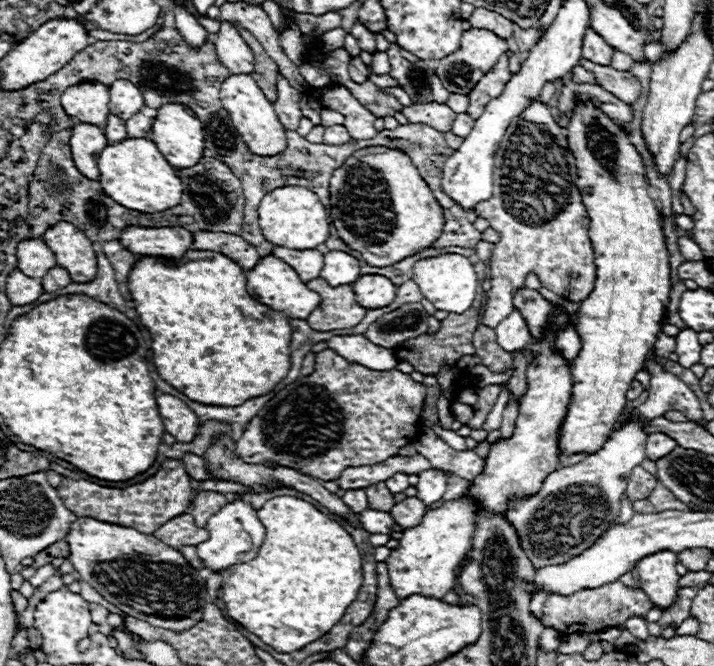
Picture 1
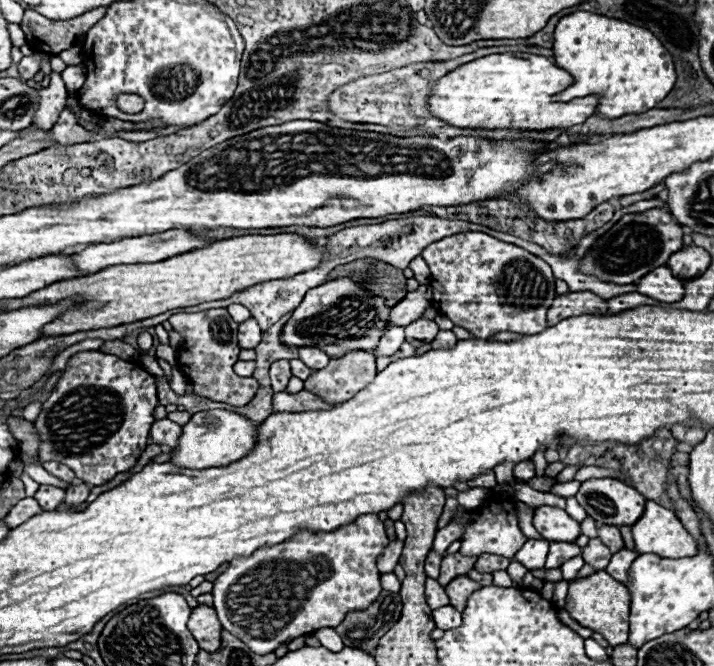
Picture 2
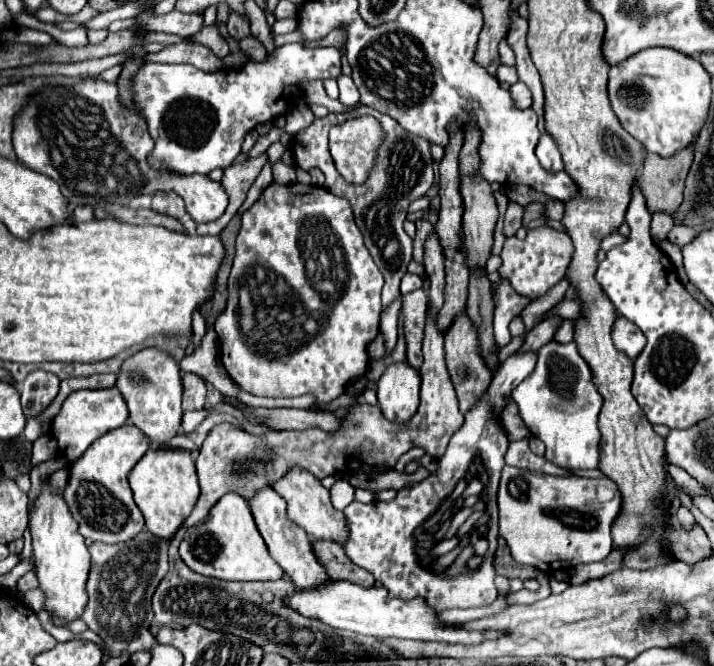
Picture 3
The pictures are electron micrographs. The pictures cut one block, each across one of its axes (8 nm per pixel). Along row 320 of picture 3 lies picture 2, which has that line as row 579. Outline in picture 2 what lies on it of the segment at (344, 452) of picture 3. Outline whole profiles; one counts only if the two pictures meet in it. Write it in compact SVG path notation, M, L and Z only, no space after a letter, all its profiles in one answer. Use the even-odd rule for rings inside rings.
M426 578L426 598L428 598L428 604L432 610L450 604L448 596L444 592L444 586L440 586L438 580L434 580L434 578Z

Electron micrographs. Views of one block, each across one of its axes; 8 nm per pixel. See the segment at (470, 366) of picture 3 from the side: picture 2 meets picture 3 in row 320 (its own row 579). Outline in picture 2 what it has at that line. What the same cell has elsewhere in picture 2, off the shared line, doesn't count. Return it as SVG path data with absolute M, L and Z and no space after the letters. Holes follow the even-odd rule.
M458 576L458 578L454 578L454 580L446 586L446 594L450 596L450 604L452 604L456 610L462 612L464 606L466 606L468 596L470 596L472 592L476 592L478 588L480 588L478 582L470 580L468 576Z

